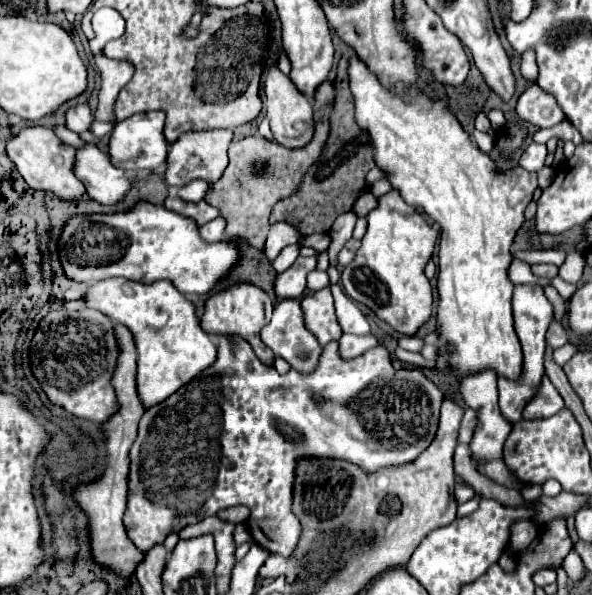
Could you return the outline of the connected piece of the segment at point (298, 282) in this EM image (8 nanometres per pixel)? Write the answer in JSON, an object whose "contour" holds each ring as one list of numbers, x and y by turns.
{"contour":[[300,255,296,263,286,269,284,273,278,273,274,277,274,293,276,297,298,297,306,289,306,273,316,268,317,255,304,257]]}

